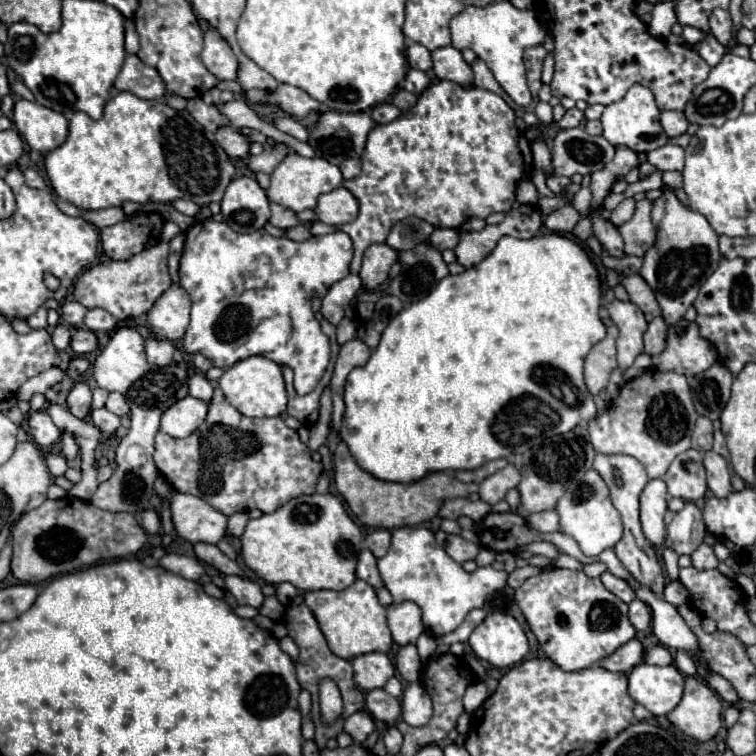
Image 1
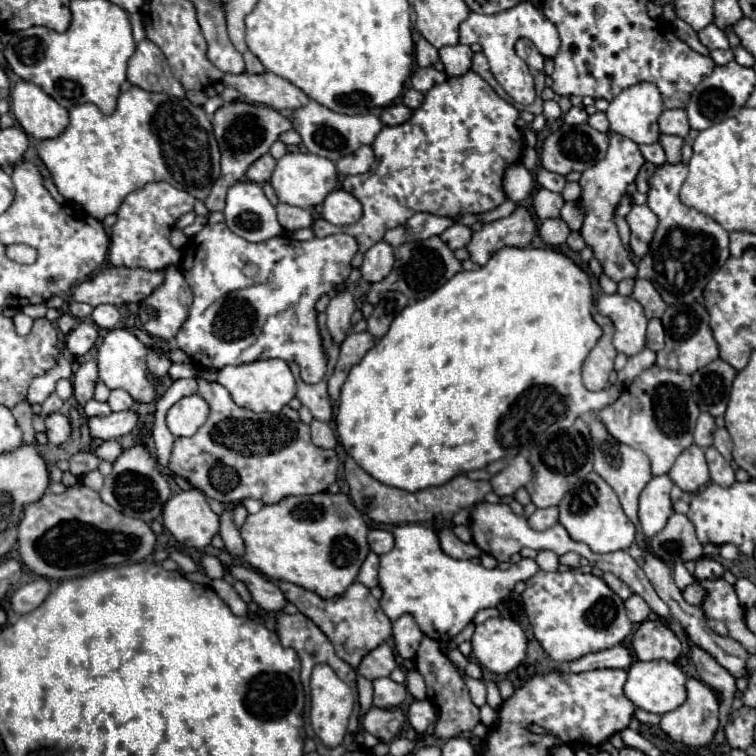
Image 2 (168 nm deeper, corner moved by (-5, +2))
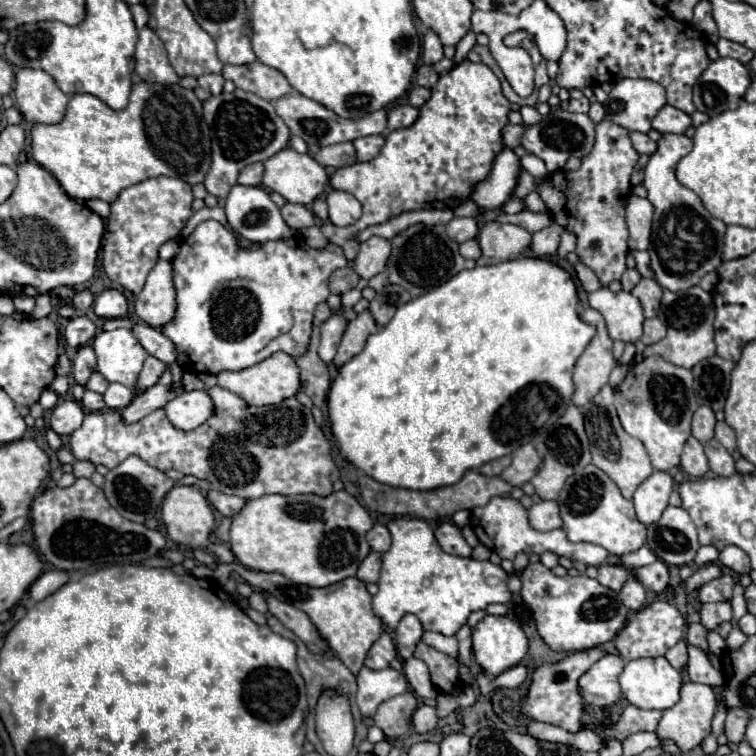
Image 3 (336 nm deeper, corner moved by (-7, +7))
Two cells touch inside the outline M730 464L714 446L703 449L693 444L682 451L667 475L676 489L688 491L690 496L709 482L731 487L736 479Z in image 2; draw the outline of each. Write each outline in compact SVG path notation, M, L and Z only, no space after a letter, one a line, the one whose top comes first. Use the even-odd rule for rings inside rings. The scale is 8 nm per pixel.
M690 445L684 449L667 473L674 487L688 491L688 496L705 487L711 478L705 459L705 450L698 445Z
M714 446L705 448L705 459L709 468L711 482L722 487L731 487L735 483L735 470Z

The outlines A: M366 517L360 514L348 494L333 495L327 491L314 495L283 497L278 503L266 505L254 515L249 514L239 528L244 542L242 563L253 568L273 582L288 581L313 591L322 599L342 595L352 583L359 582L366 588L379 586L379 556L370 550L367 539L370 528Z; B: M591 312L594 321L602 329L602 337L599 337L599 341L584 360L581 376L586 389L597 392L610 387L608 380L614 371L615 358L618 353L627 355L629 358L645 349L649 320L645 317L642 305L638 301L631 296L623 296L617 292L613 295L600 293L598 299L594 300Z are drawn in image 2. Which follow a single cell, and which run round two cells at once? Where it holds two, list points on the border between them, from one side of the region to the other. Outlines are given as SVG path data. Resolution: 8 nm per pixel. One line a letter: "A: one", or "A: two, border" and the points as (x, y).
A: two, border (371, 550), (359, 566), (355, 581)
B: two, border (594, 305), (600, 313), (611, 320), (613, 324), (611, 342), (618, 352)

